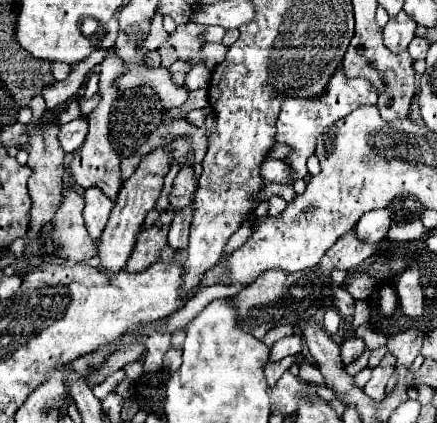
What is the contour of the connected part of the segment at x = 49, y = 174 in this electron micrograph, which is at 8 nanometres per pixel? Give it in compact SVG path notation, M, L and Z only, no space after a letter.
M34 96L28 104L28 108L32 110L32 122L28 124L28 168L32 170L32 176L28 180L28 190L30 190L30 196L32 196L32 210L30 210L30 230L28 230L28 236L36 236L40 232L40 228L44 224L48 224L54 216L54 212L58 210L60 206L60 200L62 200L62 176L64 176L64 150L60 146L60 140L58 140L58 132L60 128L56 128L54 122L48 124L48 128L40 128L44 122L44 112L46 112L46 104L44 104L44 98L42 96Z

